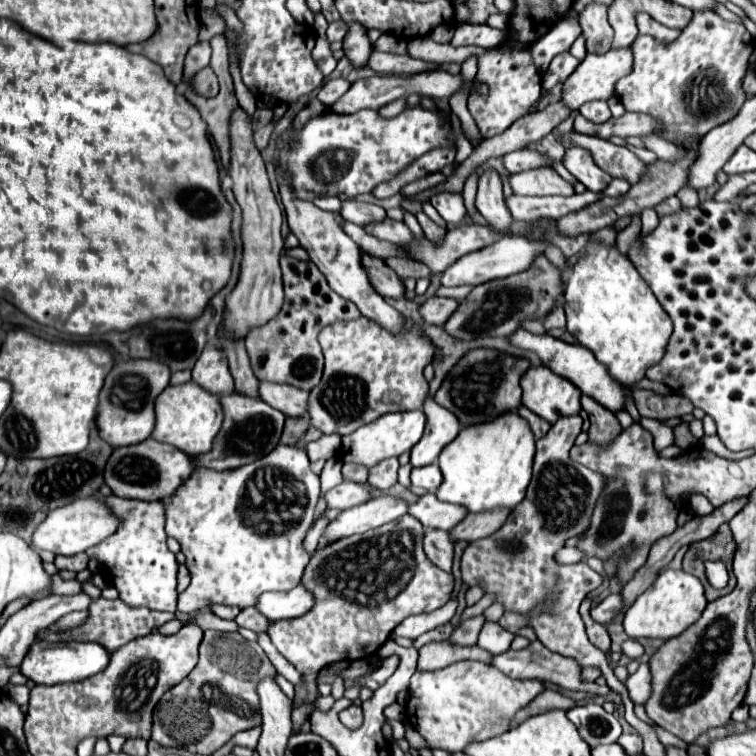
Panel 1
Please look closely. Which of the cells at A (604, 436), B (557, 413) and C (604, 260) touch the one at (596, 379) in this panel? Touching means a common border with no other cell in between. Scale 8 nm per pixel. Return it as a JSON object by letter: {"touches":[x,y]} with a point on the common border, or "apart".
{"A":{"touches":[598,402]},"B":{"touches":[563,377]},"C":{"touches":[600,362]}}

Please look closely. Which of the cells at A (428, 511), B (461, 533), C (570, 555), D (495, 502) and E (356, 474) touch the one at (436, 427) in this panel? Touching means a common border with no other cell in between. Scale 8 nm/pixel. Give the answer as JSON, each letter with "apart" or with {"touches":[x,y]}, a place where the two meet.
{"A":"apart","B":"apart","C":"apart","D":{"touches":[447,445]},"E":"apart"}

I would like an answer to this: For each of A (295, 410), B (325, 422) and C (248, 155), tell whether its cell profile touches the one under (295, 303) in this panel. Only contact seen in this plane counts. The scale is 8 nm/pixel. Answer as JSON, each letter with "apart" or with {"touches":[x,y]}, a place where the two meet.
{"A":{"touches":[285,382]},"B":{"touches":[322,348]},"C":{"touches":[283,299]}}

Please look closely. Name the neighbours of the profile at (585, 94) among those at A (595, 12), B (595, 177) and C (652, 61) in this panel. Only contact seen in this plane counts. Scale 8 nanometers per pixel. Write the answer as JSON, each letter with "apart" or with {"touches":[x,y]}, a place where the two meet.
{"A":{"touches":[598,53]},"B":"apart","C":{"touches":[628,72]}}

